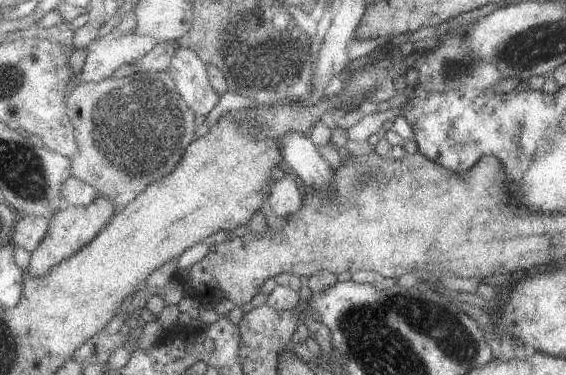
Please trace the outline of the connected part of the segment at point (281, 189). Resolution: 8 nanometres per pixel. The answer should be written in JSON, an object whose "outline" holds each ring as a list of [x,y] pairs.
{"outline":[[[288,174],[276,182],[271,190],[271,214],[290,218],[290,216],[298,214],[300,210],[305,208],[304,194],[302,194],[298,182],[294,180],[297,177],[298,174],[296,174],[296,177]]]}

